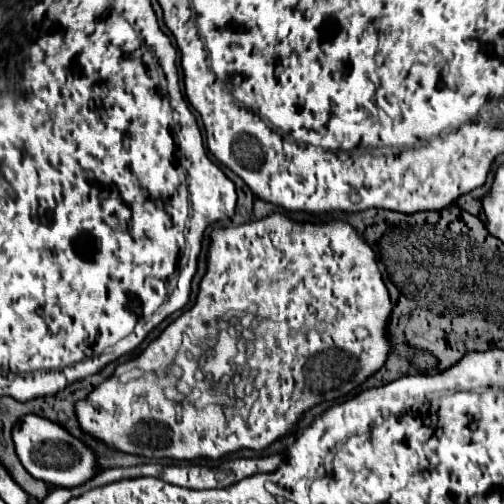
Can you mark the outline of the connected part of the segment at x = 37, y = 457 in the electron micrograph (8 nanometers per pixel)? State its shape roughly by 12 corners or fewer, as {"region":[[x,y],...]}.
{"region":[[48,418],[14,426],[24,468],[74,488],[100,474],[96,450]]}

